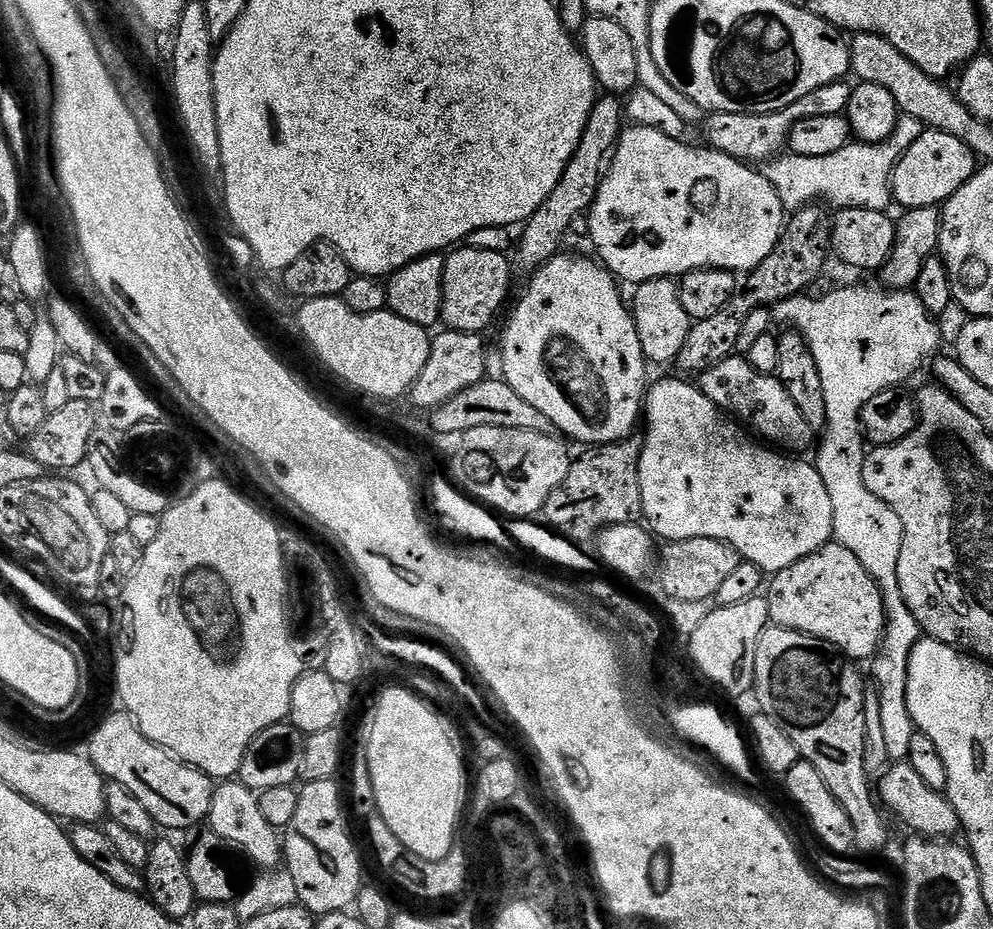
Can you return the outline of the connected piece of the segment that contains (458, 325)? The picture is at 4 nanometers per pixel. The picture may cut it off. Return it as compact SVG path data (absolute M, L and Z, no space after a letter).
M467 246L449 251L444 262L442 278L440 318L443 327L453 332L487 333L486 330L491 326L492 319L499 314L500 307L508 296L512 276L514 277L514 268L505 253L474 250Z

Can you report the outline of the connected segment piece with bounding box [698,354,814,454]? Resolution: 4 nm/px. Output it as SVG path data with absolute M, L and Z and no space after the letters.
M730 355L699 373L698 387L702 394L706 394L706 398L710 398L710 402L714 402L737 421L743 422L769 445L788 454L804 454L808 447L813 447L814 430L806 418L802 418L802 410L794 406L794 398L786 394L783 382L775 375L759 372L743 355Z

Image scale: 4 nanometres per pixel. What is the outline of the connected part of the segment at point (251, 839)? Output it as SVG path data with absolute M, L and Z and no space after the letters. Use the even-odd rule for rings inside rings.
M220 782L213 787L207 827L217 832L237 853L245 852L260 870L276 870L284 859L281 833L262 814L257 793L239 782ZM237 848L237 850L236 850ZM240 851L240 852L239 852Z

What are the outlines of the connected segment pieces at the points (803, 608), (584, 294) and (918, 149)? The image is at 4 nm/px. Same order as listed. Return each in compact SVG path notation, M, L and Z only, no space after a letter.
M829 542L819 548L814 554L794 562L786 570L775 573L766 588L768 601L768 619L775 627L789 628L807 636L813 636L831 644L845 657L853 661L868 660L877 655L880 645L886 636L886 613L884 599L866 566L846 550L846 546Z
M561 254L533 272L504 324L504 337L500 340L500 360L504 363L502 379L526 398L538 414L546 414L561 437L584 444L580 446L613 444L633 435L637 431L636 423L642 420L642 405L649 383L649 365L644 359L629 305L620 297L612 273L592 260Z
M926 130L905 150L892 171L893 201L904 210L935 208L949 200L977 171L977 157L954 134Z

